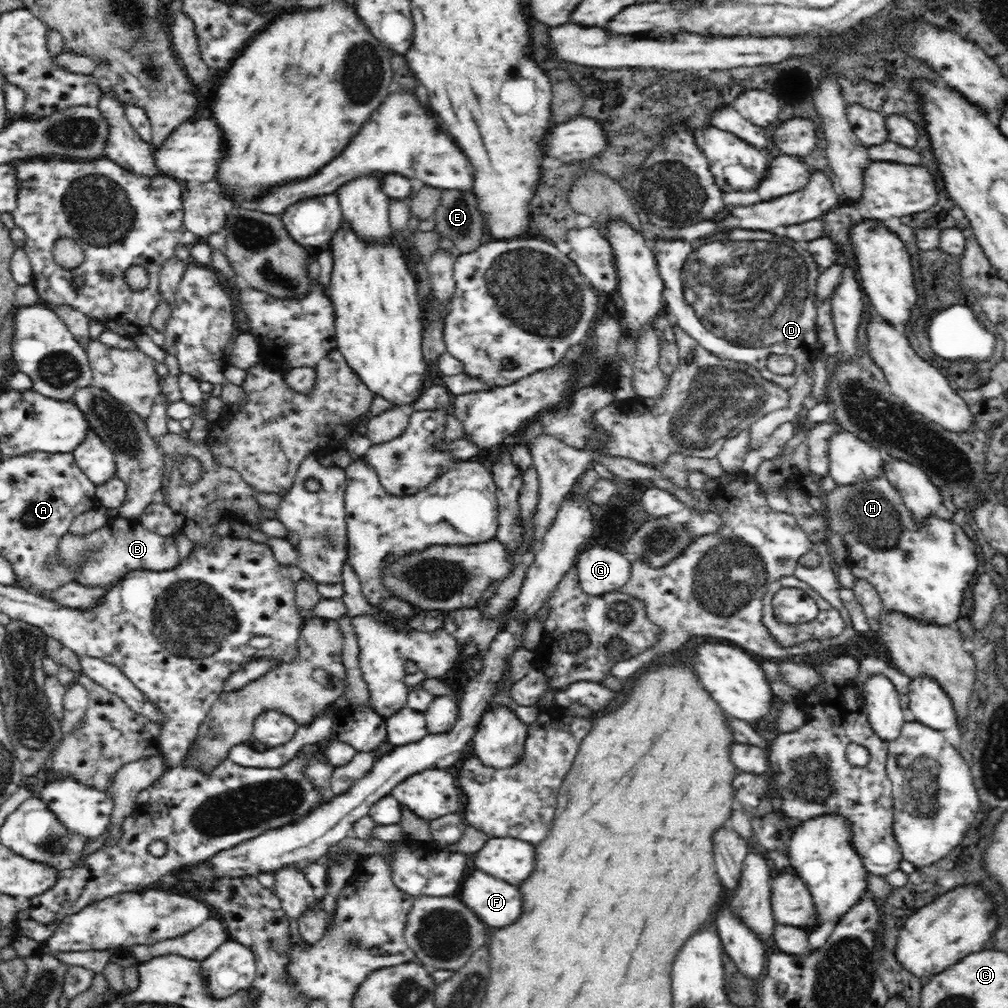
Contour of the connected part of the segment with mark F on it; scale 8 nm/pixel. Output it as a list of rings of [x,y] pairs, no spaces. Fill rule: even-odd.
[[[472,872],[460,886],[460,900],[488,926],[508,926],[522,912],[518,888],[504,880],[496,880],[484,872]]]

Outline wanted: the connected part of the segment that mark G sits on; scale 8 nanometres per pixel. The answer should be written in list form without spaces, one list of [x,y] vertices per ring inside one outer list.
[[[595,546],[581,552],[575,567],[582,591],[589,595],[617,592],[632,575],[631,559],[608,547]]]

